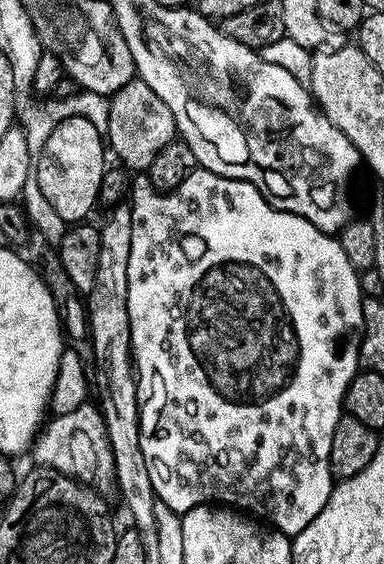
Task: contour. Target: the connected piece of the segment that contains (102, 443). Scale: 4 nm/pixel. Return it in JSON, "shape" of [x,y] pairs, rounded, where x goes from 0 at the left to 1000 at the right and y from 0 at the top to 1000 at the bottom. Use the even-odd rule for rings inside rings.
{"shape":[[[224,713],[206,727],[185,727],[185,734],[138,738],[109,757],[81,794],[83,821],[109,830],[141,830],[169,844],[224,858],[266,876],[297,871],[305,840],[299,812],[289,798],[289,784],[279,777],[279,755],[250,715]]]}

